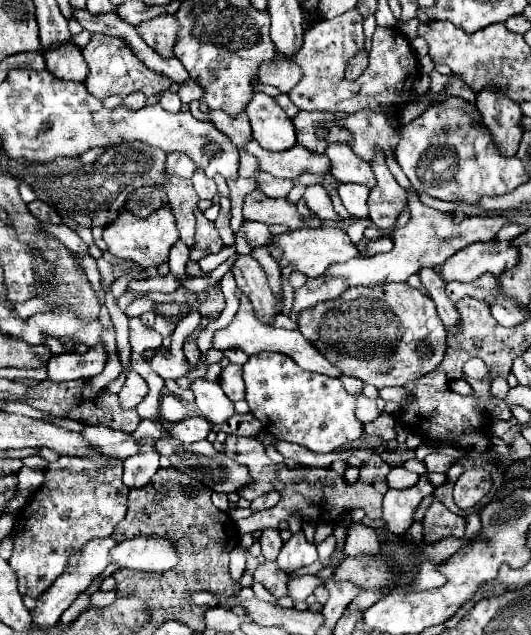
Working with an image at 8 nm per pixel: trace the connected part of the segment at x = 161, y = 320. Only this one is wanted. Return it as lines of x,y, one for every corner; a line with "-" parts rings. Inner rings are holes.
157,315
152,328
163,338
171,336
178,324
179,319
171,319
171,321
174,321
174,323
170,323
167,318

